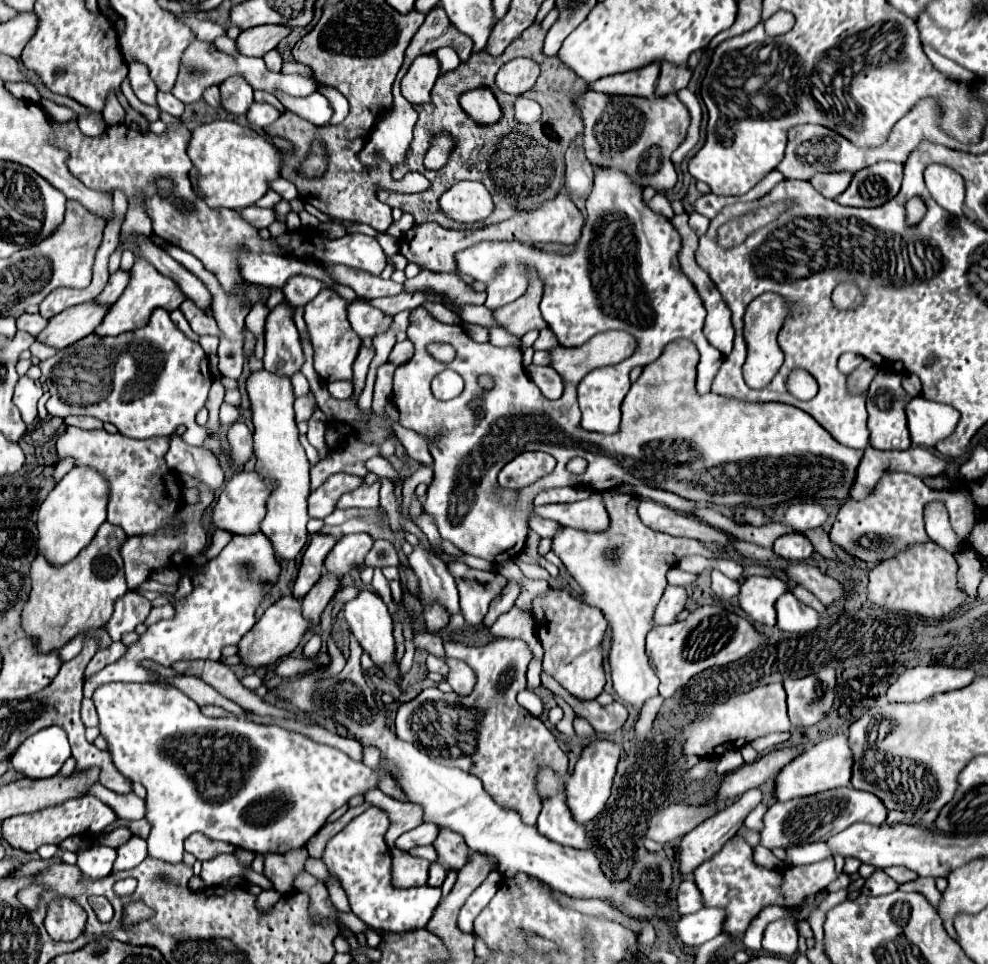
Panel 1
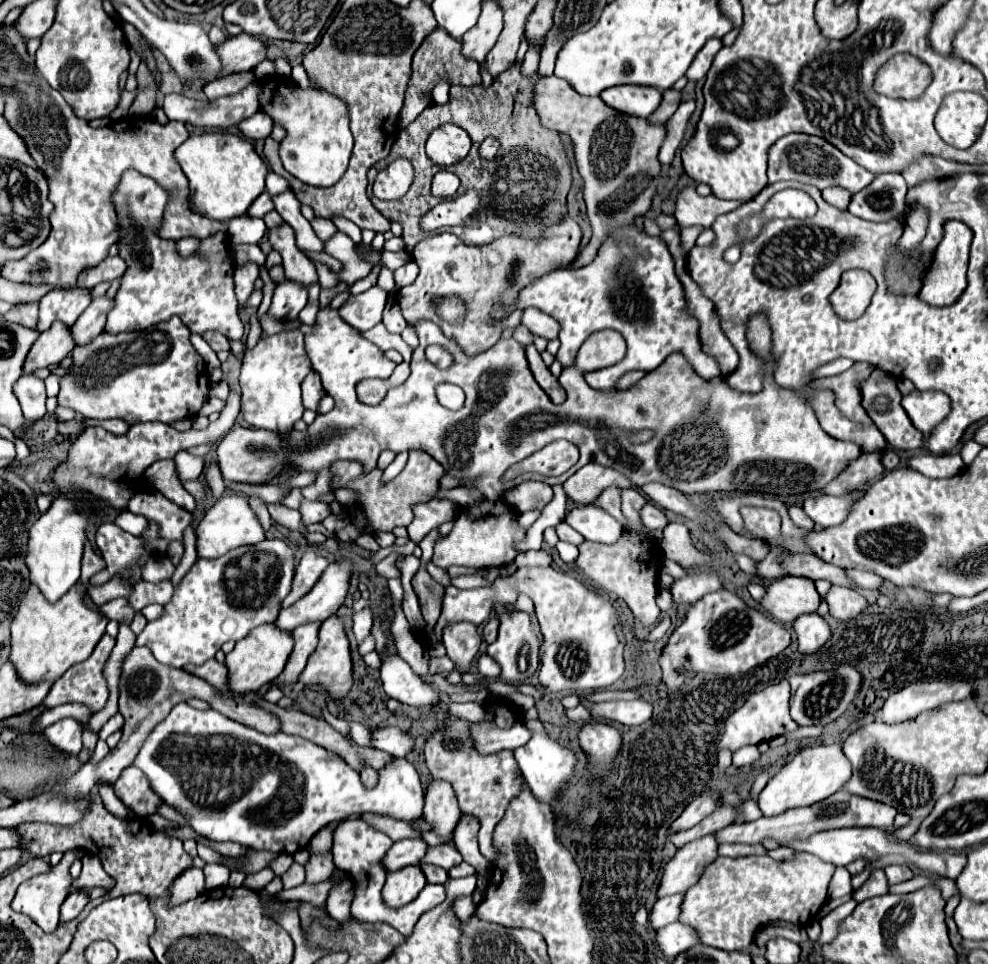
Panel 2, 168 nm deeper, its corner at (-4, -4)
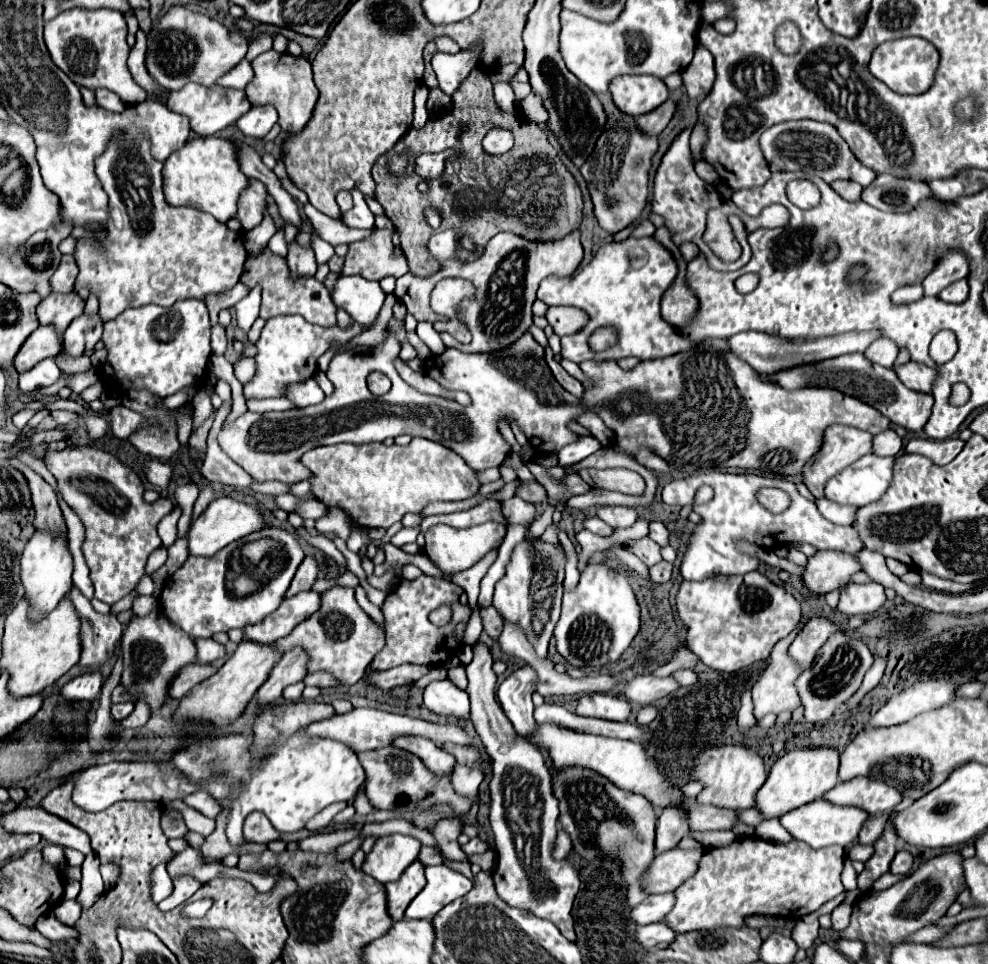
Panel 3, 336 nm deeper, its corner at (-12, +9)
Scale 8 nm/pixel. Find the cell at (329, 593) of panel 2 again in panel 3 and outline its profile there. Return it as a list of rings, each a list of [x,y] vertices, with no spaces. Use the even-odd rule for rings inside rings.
[[[314,590],[300,592],[292,598],[286,598],[284,604],[280,604],[280,608],[274,612],[274,616],[268,616],[268,620],[264,620],[264,624],[254,624],[244,628],[246,638],[260,644],[272,644],[288,636],[300,622],[318,612],[318,608],[320,608],[318,592]]]

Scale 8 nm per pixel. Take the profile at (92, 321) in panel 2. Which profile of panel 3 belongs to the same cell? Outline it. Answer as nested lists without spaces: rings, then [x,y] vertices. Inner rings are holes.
[[[82,314],[78,316],[64,332],[64,350],[70,356],[82,356],[90,352],[94,344],[102,338],[104,320],[100,314]]]

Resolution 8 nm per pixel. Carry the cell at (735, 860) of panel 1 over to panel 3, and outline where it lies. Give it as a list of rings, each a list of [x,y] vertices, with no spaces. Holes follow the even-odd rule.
[[[744,838],[736,840],[726,848],[710,848],[700,860],[698,872],[688,878],[680,888],[676,888],[676,906],[664,918],[664,922],[672,924],[678,934],[692,930],[712,930],[712,928],[742,928],[744,918],[754,914],[770,914],[780,918],[802,918],[814,910],[818,910],[824,902],[844,892],[840,882],[840,872],[844,866],[844,848],[828,846],[828,848],[810,848],[804,842],[790,840],[788,844],[774,844],[760,838]]]

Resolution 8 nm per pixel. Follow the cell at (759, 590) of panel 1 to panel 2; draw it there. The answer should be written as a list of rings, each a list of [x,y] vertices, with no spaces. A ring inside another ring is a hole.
[[[782,577],[774,579],[766,587],[766,597],[760,605],[780,623],[790,623],[804,613],[814,613],[822,597],[818,595],[814,581],[808,577]]]

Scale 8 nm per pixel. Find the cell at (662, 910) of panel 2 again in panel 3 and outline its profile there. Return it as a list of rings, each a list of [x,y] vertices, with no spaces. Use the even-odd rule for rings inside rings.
[[[674,892],[652,894],[642,904],[638,904],[636,908],[632,908],[630,920],[636,922],[636,924],[640,924],[640,926],[654,924],[654,922],[662,922],[666,918],[666,914],[672,910],[674,902],[676,902]]]

